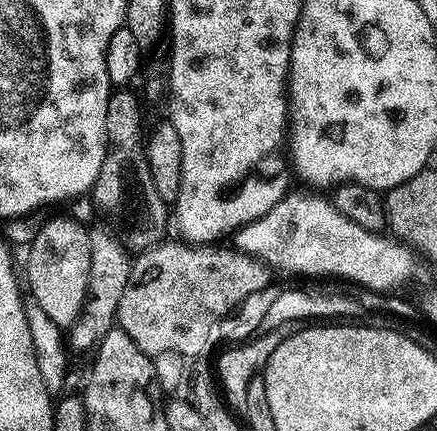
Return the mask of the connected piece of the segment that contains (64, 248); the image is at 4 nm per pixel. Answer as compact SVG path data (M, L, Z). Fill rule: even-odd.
M52 220L41 227L28 252L26 288L34 304L46 312L60 330L71 329L88 303L90 282L89 229L76 220Z

